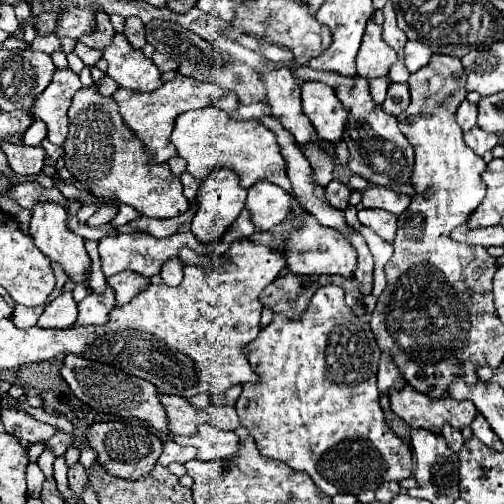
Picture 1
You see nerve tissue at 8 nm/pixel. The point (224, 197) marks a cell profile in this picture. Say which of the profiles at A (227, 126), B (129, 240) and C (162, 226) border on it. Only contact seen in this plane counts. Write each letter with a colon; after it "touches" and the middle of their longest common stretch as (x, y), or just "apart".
A: touches (232, 171)
B: touches (198, 238)
C: touches (194, 212)

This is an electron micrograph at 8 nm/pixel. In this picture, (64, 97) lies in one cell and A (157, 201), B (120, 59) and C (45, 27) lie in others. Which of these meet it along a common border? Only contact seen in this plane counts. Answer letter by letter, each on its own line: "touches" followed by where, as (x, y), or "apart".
A: touches (67, 116)
B: apart
C: apart

